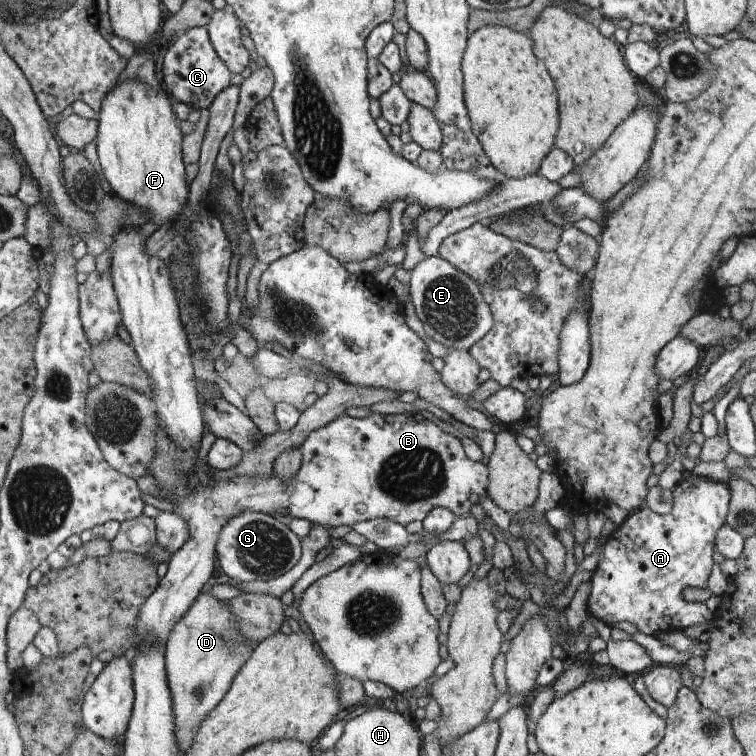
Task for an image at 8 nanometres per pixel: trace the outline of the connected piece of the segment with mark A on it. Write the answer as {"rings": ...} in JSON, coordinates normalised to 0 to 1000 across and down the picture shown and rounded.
{"rings":[[[913,627],[909,632],[903,632],[890,646],[890,668],[888,669],[888,677],[869,679],[860,673],[860,671],[852,668],[849,672],[843,673],[836,681],[832,681],[828,688],[820,693],[820,697],[811,701],[811,705],[806,709],[804,714],[796,722],[796,730],[792,733],[792,741],[788,751],[782,759],[782,783],[778,791],[778,812],[783,816],[796,820],[799,825],[811,829],[817,823],[836,823],[845,836],[856,840],[868,840],[868,836],[903,836],[907,831],[918,828],[918,825],[931,825],[931,823],[939,823],[943,817],[943,810],[940,810],[931,796],[910,796],[905,792],[902,783],[905,778],[935,778],[937,762],[942,757],[942,731],[944,729],[946,712],[950,701],[960,692],[960,684],[964,676],[966,661],[966,646],[963,639],[944,638],[944,635],[937,635],[937,632],[929,632]]]}

